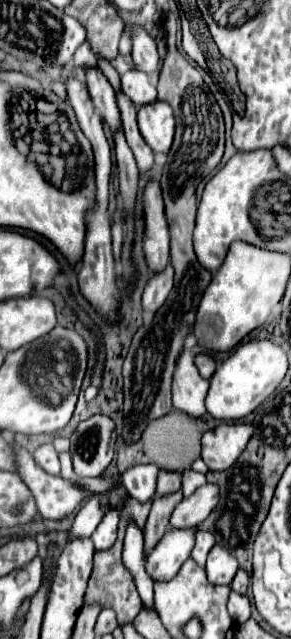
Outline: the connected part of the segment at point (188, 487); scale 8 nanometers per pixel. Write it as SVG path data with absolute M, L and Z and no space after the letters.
M185 470L183 472L183 486L181 486L181 490L183 490L183 496L187 498L187 496L191 496L199 486L203 486L203 484L207 484L207 478L205 478L205 474L201 474L201 472L195 472L195 470Z

